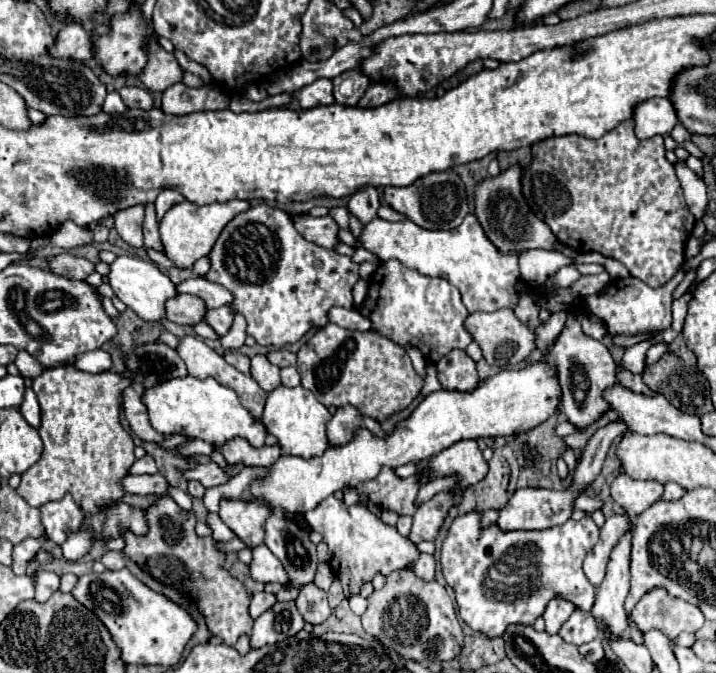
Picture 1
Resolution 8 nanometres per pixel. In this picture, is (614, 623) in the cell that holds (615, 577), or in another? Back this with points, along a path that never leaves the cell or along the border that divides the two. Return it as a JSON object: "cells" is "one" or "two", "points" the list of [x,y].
{"cells":"one","points":[[613,596],[617,616]]}

